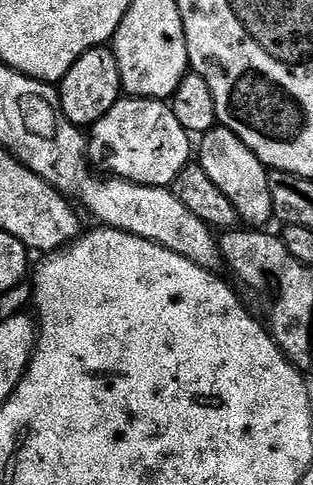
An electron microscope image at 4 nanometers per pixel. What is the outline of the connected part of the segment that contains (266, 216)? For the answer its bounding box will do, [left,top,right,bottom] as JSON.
[198,126,273,226]

